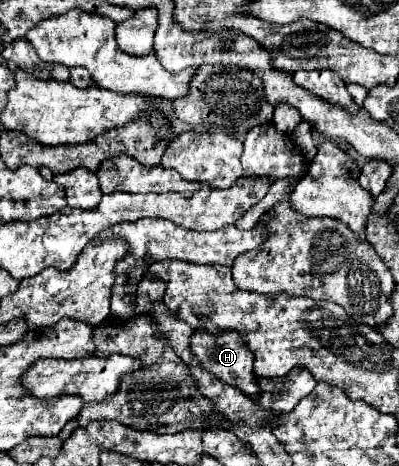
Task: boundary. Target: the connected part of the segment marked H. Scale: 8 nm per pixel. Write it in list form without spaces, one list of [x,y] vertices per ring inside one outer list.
[[[193,331],[193,335],[191,335],[191,353],[217,379],[241,389],[249,397],[255,397],[259,393],[259,387],[255,385],[255,377],[253,377],[255,355],[249,351],[249,347],[245,345],[243,335],[239,335],[239,331],[221,331],[221,335],[211,335],[207,331]]]

